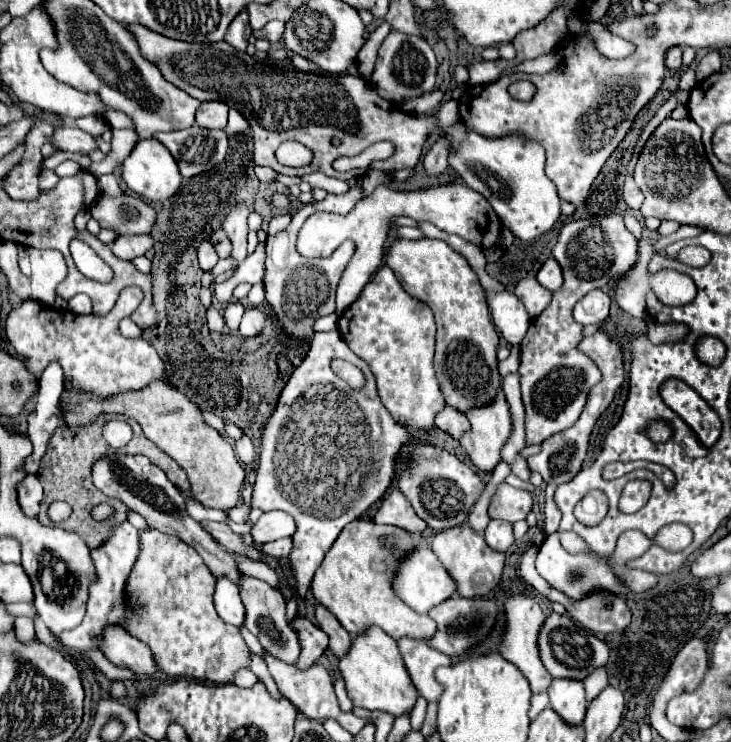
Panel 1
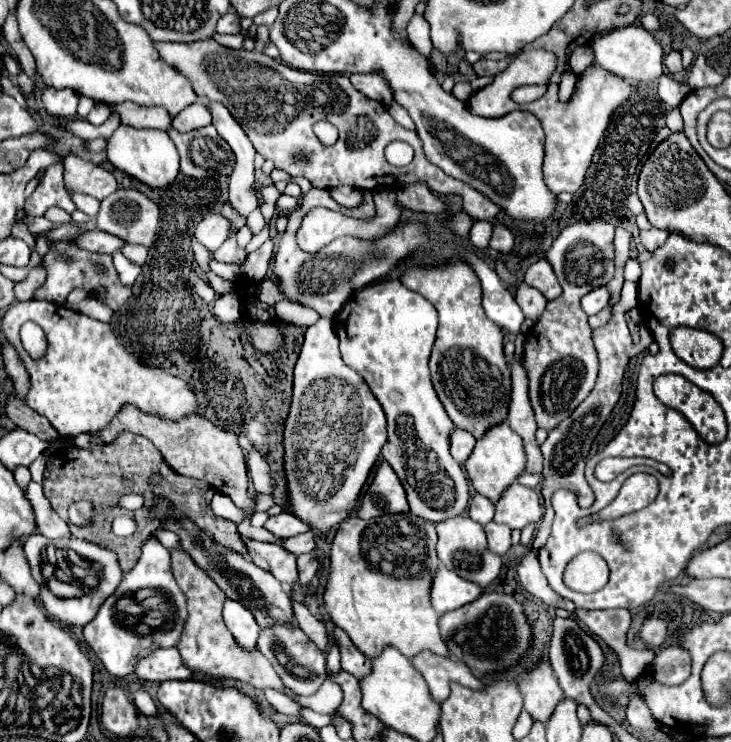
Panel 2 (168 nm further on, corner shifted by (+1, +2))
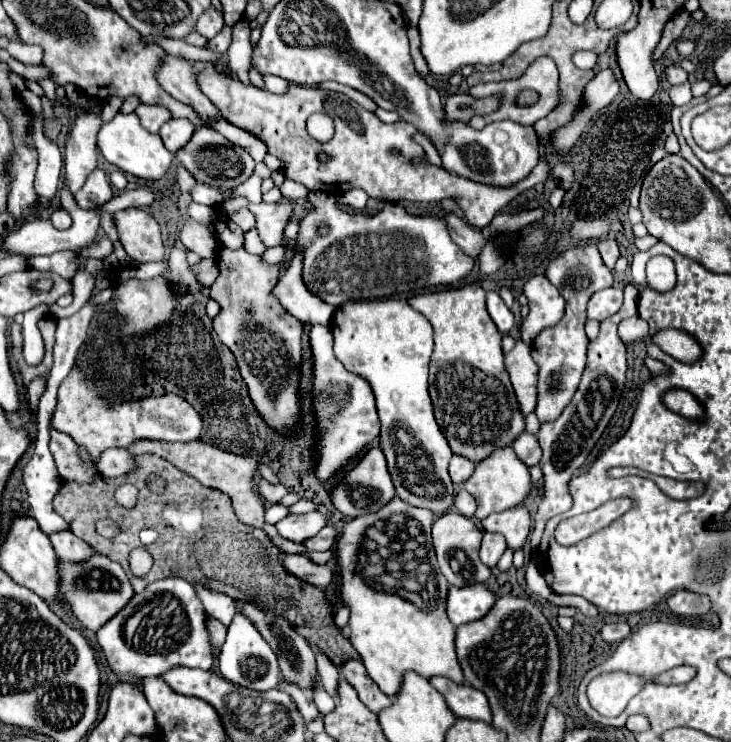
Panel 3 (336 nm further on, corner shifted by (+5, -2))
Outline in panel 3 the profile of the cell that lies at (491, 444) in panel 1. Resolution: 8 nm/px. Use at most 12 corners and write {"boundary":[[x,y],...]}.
{"boundary":[[512,447],[492,451],[462,483],[476,519],[530,495],[528,467]]}

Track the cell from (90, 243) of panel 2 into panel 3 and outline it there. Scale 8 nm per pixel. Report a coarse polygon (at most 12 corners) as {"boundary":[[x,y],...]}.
{"boundary":[[60,189],[70,229],[32,219],[4,237],[4,251],[24,255],[80,253],[92,245],[98,213],[80,209]]}

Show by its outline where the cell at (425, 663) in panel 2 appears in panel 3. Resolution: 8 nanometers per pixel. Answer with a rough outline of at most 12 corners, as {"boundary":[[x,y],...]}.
{"boundary":[[430,677],[456,717],[490,723],[484,693],[468,683]]}

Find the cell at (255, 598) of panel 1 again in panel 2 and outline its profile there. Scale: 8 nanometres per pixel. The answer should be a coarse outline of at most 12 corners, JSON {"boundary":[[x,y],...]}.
{"boundary":[[300,627],[262,629],[258,649],[284,685],[314,695],[324,653]]}

